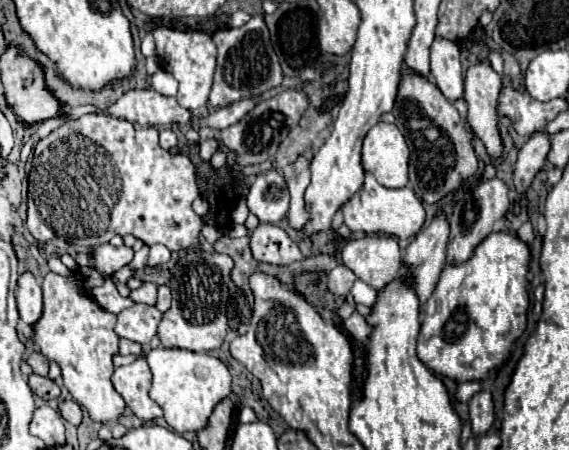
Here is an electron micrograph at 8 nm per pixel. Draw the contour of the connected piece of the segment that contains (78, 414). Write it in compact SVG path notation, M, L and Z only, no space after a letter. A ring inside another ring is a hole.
M60 401L58 403L58 411L72 425L80 425L80 421L82 421L82 409L80 409L80 405L76 401Z

